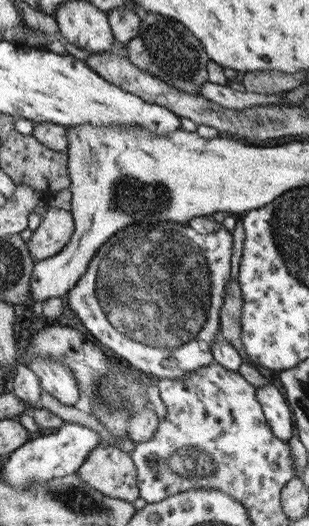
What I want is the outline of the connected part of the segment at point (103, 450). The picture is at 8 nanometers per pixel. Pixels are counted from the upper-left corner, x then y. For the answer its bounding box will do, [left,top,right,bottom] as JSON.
[77,443,140,503]

